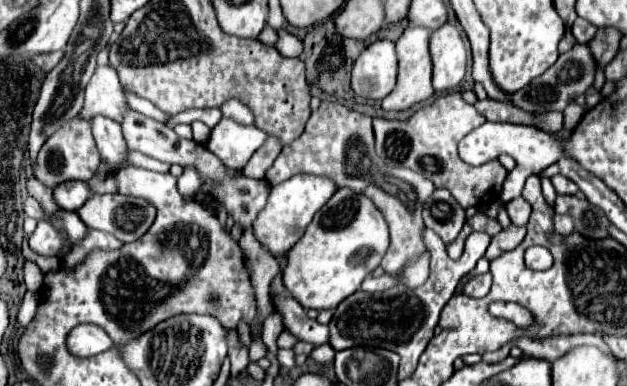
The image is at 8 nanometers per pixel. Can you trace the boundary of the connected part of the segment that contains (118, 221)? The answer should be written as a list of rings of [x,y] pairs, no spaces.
[[[113,193],[113,195],[93,195],[89,197],[89,203],[85,203],[77,215],[81,217],[81,221],[89,227],[89,229],[99,229],[111,235],[117,235],[117,239],[121,239],[123,243],[131,243],[135,239],[139,239],[141,235],[147,233],[147,229],[153,225],[155,219],[155,211],[153,205],[149,205],[143,199],[135,199],[129,195],[121,195],[121,193]]]

